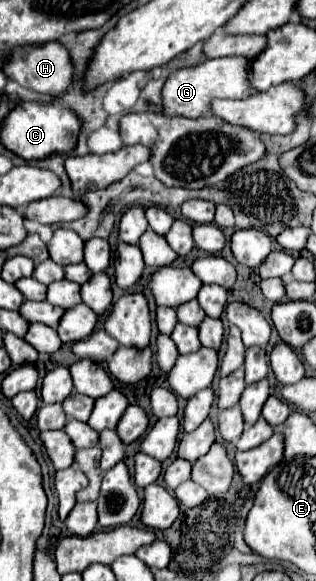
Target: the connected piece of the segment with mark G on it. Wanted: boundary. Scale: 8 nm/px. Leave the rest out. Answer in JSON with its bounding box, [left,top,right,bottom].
[162,56,252,118]

